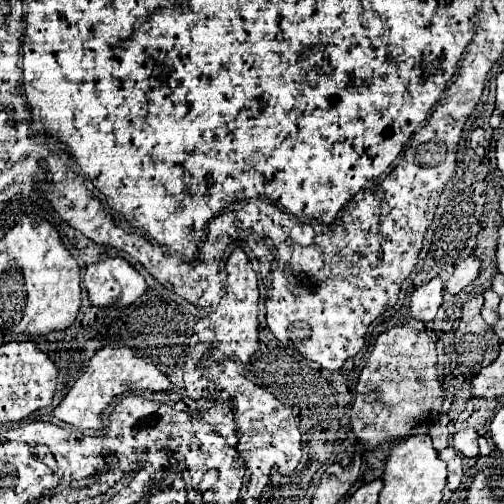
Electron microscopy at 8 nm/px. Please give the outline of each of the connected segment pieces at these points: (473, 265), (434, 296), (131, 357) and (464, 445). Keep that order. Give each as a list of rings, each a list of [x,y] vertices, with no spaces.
[[[467,257],[465,261],[461,261],[461,263],[455,267],[453,275],[451,275],[449,281],[445,283],[445,291],[451,293],[451,295],[459,293],[463,287],[467,287],[467,285],[479,275],[479,269],[481,269],[479,259]]]
[[[435,277],[427,285],[411,293],[409,315],[417,321],[425,321],[425,323],[433,321],[441,303],[443,303],[443,283],[439,277]]]
[[[115,341],[105,349],[95,351],[85,373],[77,379],[71,391],[53,409],[53,415],[79,429],[99,429],[101,413],[113,401],[115,395],[127,391],[165,391],[165,389],[169,389],[169,377],[165,373],[161,373],[153,363],[135,357],[135,353],[129,347],[123,347],[119,341]]]
[[[467,427],[463,431],[457,431],[451,439],[451,447],[461,453],[463,457],[477,457],[479,447],[477,447],[477,431],[473,427]]]

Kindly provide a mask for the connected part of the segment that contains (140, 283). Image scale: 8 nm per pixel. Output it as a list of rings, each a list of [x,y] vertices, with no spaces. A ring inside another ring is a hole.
[[[107,257],[105,261],[87,265],[83,283],[97,307],[129,305],[147,289],[143,275],[121,257]]]

